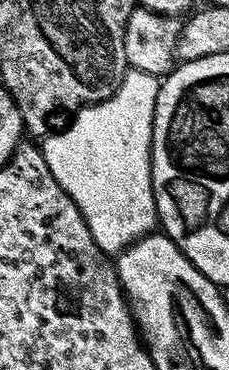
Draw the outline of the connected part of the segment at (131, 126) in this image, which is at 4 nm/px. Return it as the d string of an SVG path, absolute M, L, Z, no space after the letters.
M127 70L112 97L103 103L82 107L67 122L71 123L63 131L55 130L47 134L40 143L48 169L52 169L52 177L56 177L56 181L80 209L96 245L100 245L100 249L111 257L125 251L143 235L151 234L158 223L154 190L150 184L150 142L159 86L159 76Z

